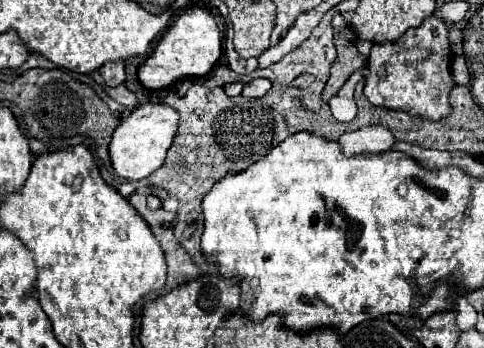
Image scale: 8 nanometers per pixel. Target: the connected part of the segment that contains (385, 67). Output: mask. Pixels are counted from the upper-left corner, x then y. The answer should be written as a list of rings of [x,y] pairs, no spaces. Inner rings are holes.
[[[429,16],[421,26],[409,28],[399,40],[373,46],[363,92],[373,106],[413,112],[413,116],[425,116],[439,122],[451,112],[449,94],[455,86],[451,62],[453,52],[449,48],[447,26],[437,16]]]

